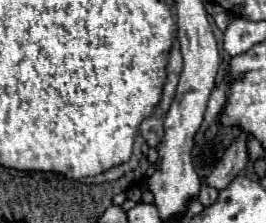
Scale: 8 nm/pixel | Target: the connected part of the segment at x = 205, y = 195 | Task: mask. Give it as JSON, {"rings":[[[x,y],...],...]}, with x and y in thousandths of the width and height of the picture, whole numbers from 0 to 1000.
{"rings":[[[759,821],[759,839],[752,839],[752,874],[744,874],[744,901],[752,901],[767,928],[782,928],[782,919],[797,919],[812,892],[820,892],[820,857],[812,857],[805,839]]]}

